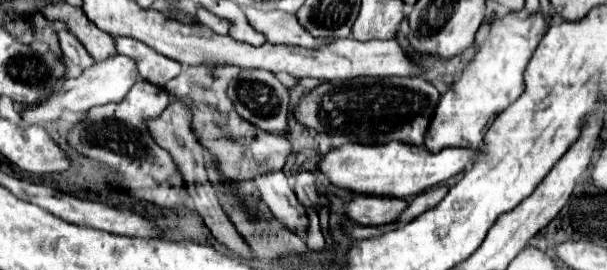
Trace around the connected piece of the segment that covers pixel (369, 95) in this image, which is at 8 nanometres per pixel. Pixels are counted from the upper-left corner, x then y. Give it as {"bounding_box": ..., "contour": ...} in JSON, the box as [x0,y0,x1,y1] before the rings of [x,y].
{"bounding_box":[296,77,438,145],"contour":[[[360,77],[338,83],[322,83],[296,109],[296,119],[316,133],[348,137],[354,143],[402,141],[424,145],[436,103],[438,89],[420,77]]]}

